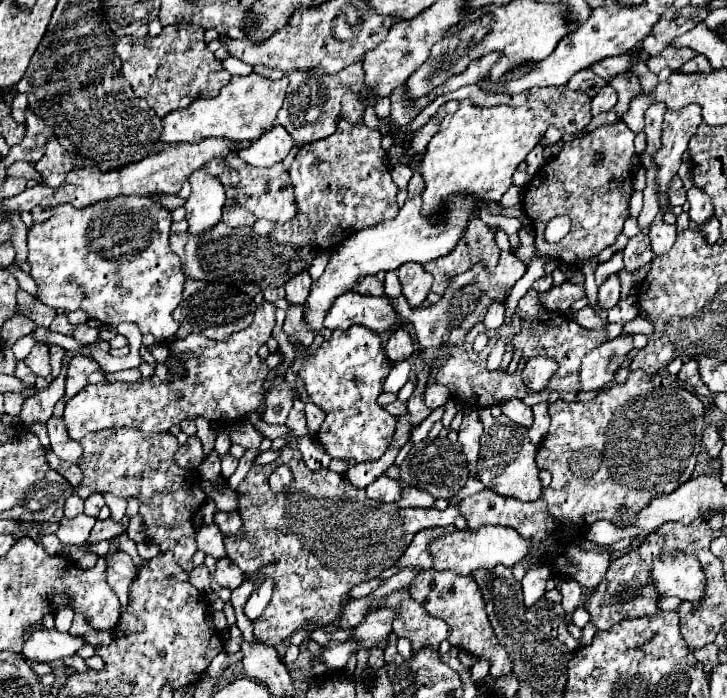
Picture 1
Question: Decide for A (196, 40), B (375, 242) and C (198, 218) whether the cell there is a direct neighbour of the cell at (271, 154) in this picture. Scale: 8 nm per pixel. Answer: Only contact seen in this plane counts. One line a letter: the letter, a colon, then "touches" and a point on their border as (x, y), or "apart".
A: apart
B: apart
C: apart

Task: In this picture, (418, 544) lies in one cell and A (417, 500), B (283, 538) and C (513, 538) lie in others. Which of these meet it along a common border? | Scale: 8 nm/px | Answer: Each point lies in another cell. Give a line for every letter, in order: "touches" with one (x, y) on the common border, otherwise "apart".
A: apart
B: touches (416, 533)
C: touches (431, 541)

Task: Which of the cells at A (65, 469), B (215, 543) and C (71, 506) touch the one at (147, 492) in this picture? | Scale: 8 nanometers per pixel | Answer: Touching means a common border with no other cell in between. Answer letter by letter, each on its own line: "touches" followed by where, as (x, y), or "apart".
A: touches (82, 474)
B: touches (195, 538)
C: touches (79, 495)

